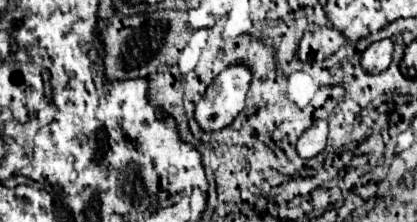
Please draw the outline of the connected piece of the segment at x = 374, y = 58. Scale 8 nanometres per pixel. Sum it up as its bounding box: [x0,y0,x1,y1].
[362,38,394,74]

